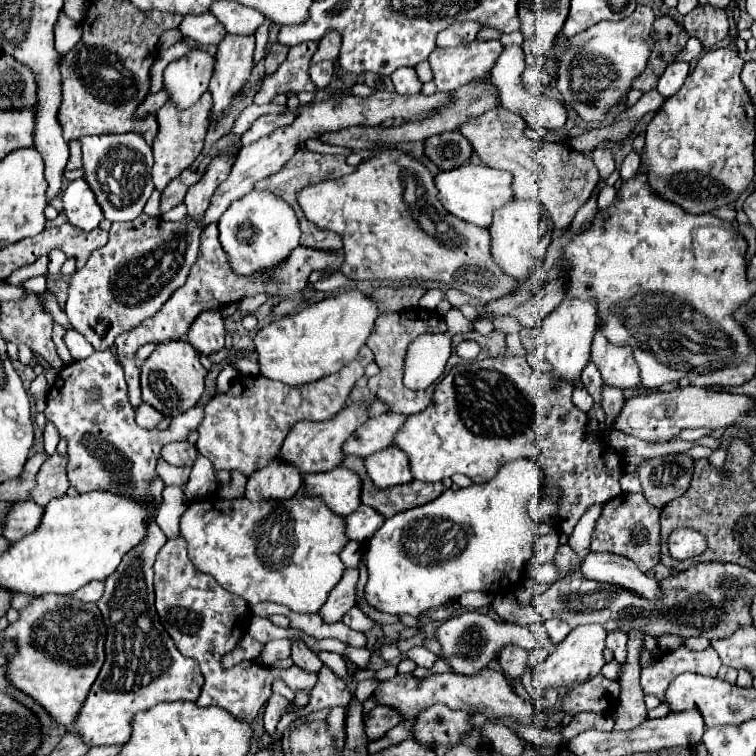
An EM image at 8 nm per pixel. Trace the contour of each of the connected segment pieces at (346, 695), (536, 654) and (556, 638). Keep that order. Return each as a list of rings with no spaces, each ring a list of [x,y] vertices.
[[[323,665],[317,676],[319,676],[319,680],[317,680],[315,688],[309,692],[307,706],[296,713],[283,715],[277,725],[276,734],[271,736],[265,732],[259,740],[259,746],[269,746],[275,738],[280,740],[285,728],[297,718],[307,716],[307,714],[317,712],[317,710],[323,710],[323,708],[331,708],[331,706],[347,706],[347,702],[351,700],[351,692],[349,692],[346,682],[337,678],[333,674],[333,670],[326,665]]]
[[[543,648],[533,649],[529,651],[527,657],[527,666],[529,668],[532,668],[535,664],[541,663],[549,656],[551,652],[552,649],[543,649]]]
[[[547,620],[545,622],[545,630],[547,630],[547,634],[549,634],[549,640],[553,642],[553,644],[559,644],[569,632],[571,632],[571,628],[569,628],[569,624],[565,624],[565,622],[561,622],[561,620]]]

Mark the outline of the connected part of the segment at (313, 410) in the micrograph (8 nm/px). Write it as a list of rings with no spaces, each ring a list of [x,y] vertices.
[[[363,346],[351,364],[301,388],[289,388],[281,382],[265,380],[263,376],[235,378],[225,396],[215,396],[205,404],[205,416],[197,428],[197,450],[211,460],[215,470],[239,470],[249,478],[257,468],[267,466],[275,458],[293,424],[337,416],[343,410],[353,384],[365,374],[369,362],[373,362],[373,352]]]

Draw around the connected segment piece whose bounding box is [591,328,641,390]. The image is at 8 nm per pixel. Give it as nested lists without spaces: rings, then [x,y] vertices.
[[[597,328],[591,348],[591,362],[599,368],[603,382],[621,390],[633,390],[641,386],[639,366],[631,356],[629,346],[615,346],[605,340],[603,332]]]

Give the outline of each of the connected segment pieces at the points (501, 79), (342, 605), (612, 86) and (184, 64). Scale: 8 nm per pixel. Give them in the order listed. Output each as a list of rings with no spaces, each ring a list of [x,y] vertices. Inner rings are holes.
[[[503,46],[501,56],[495,60],[495,64],[491,68],[491,80],[493,80],[495,88],[497,88],[499,104],[503,108],[519,114],[527,122],[527,126],[531,130],[535,130],[535,126],[543,126],[547,130],[561,128],[565,124],[565,120],[567,120],[567,108],[565,108],[565,104],[559,102],[559,100],[555,100],[555,98],[551,98],[551,100],[537,100],[529,92],[525,92],[523,82],[521,82],[521,75],[526,67],[523,60],[525,60],[525,56],[523,56],[521,46]]]
[[[347,568],[341,582],[331,590],[327,602],[321,606],[319,616],[327,624],[341,622],[343,616],[355,606],[355,586],[357,586],[359,572],[357,568]]]
[[[639,4],[627,20],[599,22],[589,30],[571,36],[571,40],[557,36],[553,46],[553,56],[559,60],[555,88],[585,122],[601,122],[605,112],[617,106],[619,98],[631,90],[635,76],[645,70],[653,46],[653,20],[651,6]],[[563,44],[567,44],[567,48],[563,48]]]
[[[199,48],[187,52],[179,60],[173,60],[163,72],[163,84],[169,102],[173,102],[179,110],[195,104],[203,92],[207,92],[213,68],[215,54]]]

